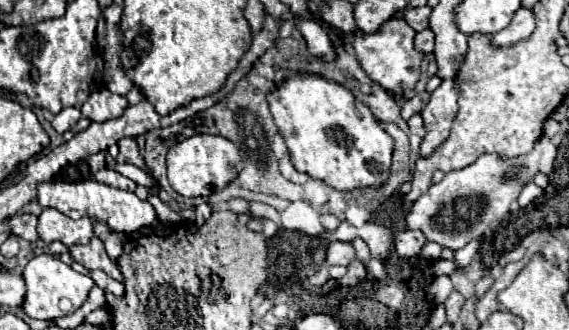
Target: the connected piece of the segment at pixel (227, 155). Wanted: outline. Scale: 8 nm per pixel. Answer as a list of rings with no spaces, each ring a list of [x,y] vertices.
[[[194,135],[168,149],[168,181],[182,197],[208,197],[222,191],[242,171],[240,149],[220,135]]]

